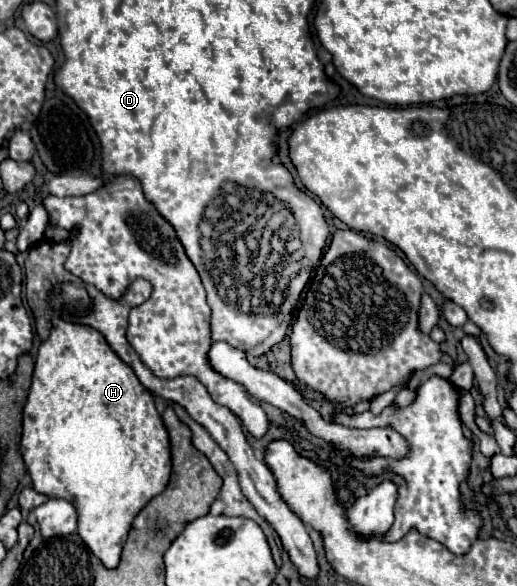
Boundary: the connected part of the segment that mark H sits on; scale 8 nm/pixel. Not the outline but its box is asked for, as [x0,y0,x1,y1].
[20,318,172,568]

